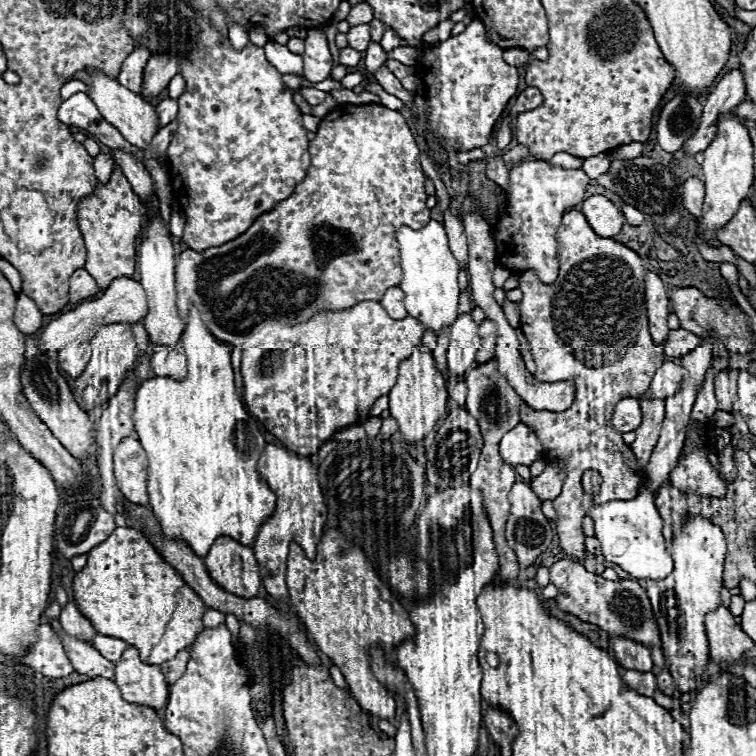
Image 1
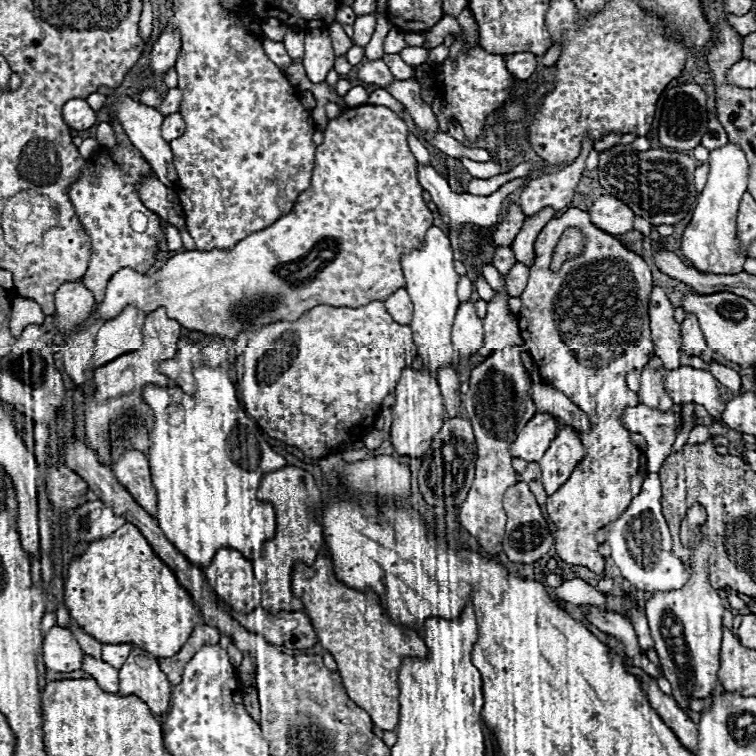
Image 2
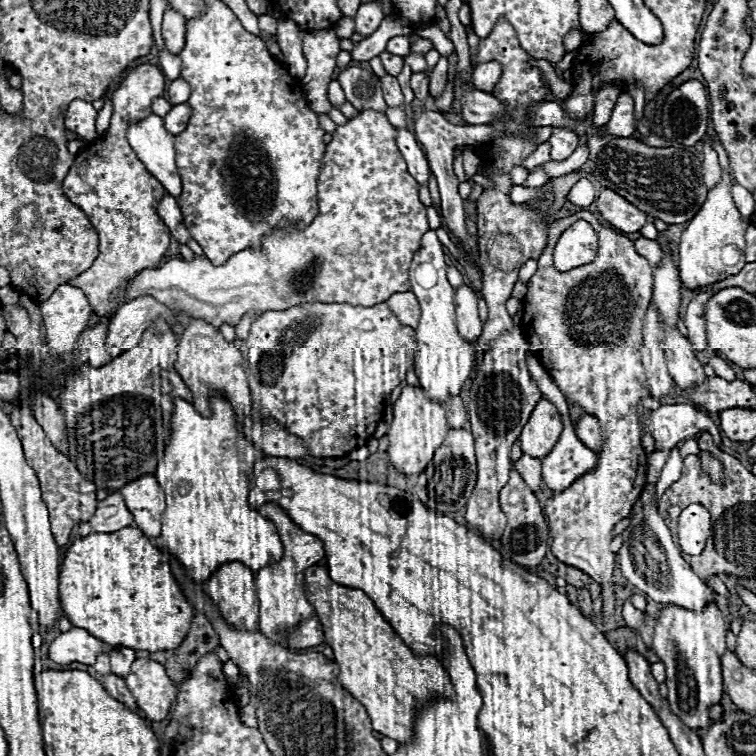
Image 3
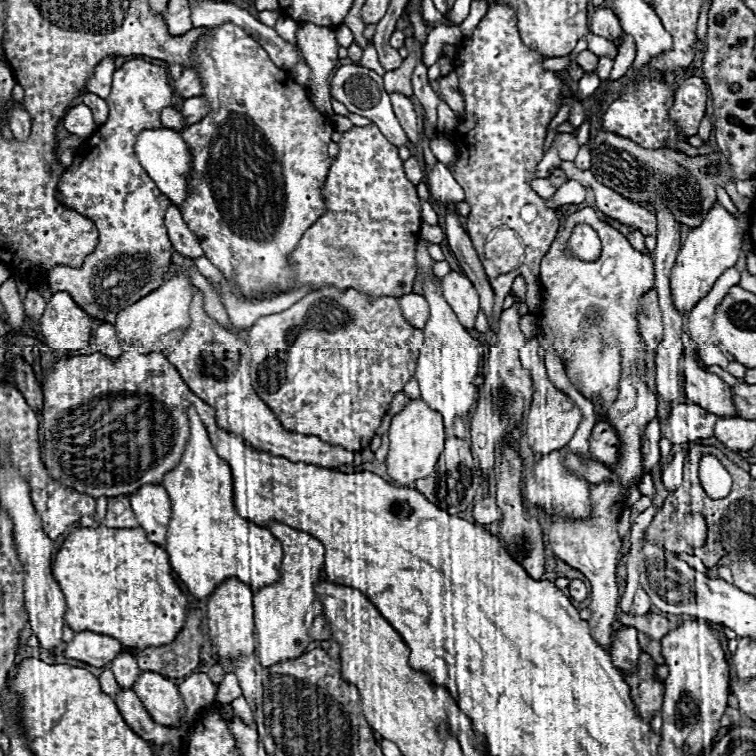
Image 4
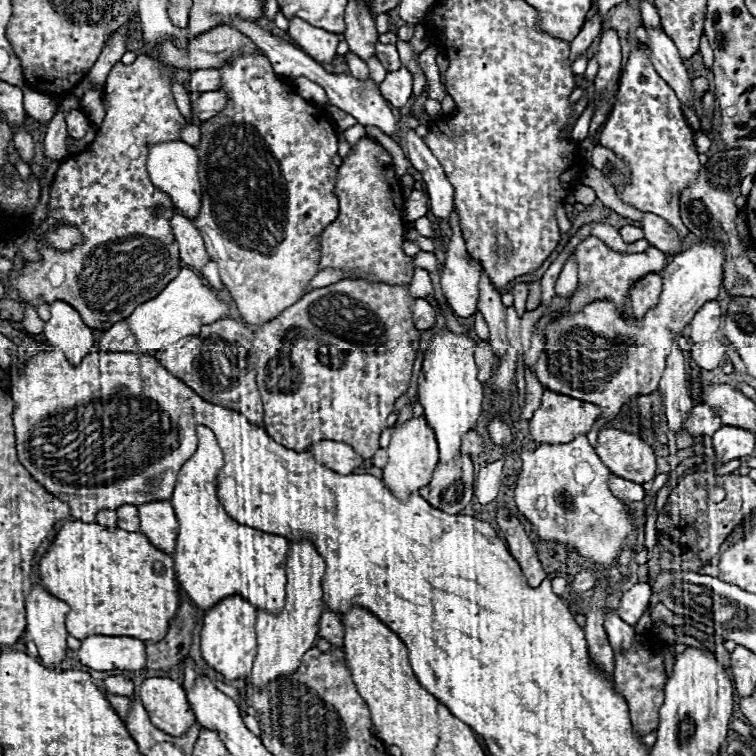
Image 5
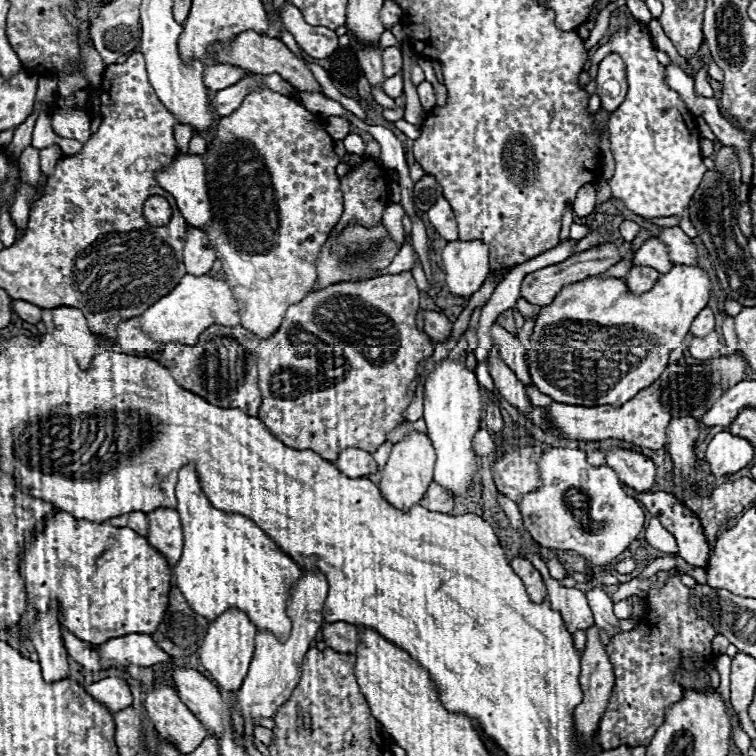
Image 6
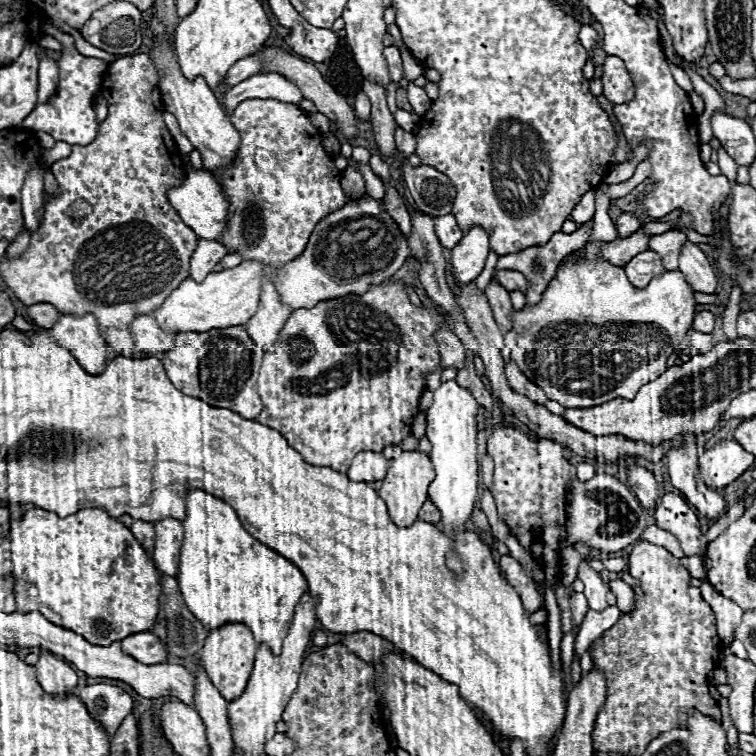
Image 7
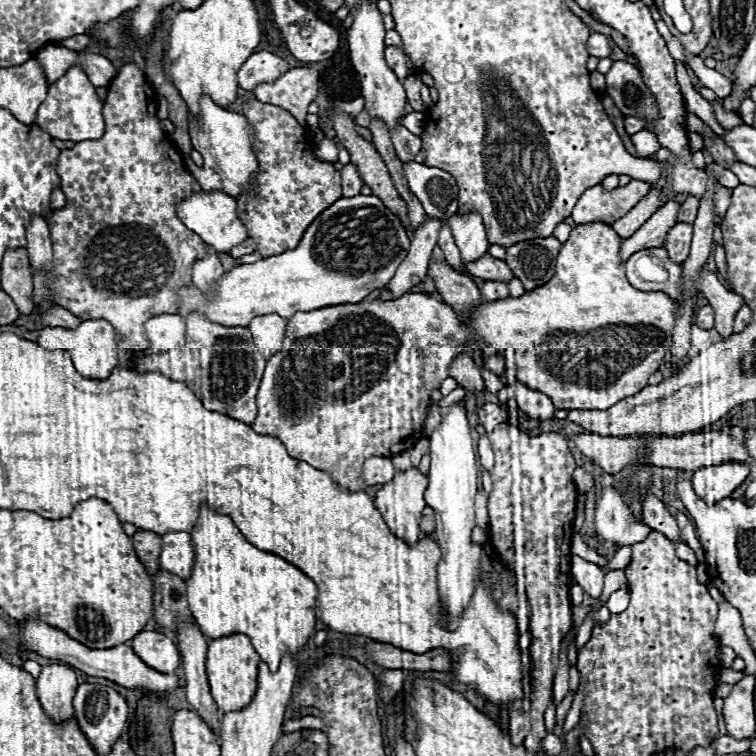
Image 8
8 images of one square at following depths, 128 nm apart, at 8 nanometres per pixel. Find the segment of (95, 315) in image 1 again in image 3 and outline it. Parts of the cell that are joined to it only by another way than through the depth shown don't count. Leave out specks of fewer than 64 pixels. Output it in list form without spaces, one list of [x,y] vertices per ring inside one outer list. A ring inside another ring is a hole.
[[[362,110],[358,112],[358,116],[350,118],[344,126],[338,126],[332,134],[332,142],[326,146],[324,158],[322,158],[322,168],[320,168],[320,176],[318,176],[318,214],[316,218],[304,226],[302,230],[298,230],[294,224],[288,224],[284,228],[274,228],[270,234],[266,234],[262,238],[260,248],[248,248],[248,250],[240,250],[238,254],[234,254],[232,258],[228,258],[224,264],[212,264],[206,256],[194,256],[194,260],[178,260],[172,258],[168,260],[164,266],[154,268],[154,270],[142,270],[140,274],[134,274],[128,280],[128,286],[124,290],[124,298],[132,300],[132,298],[142,298],[142,296],[152,296],[158,302],[164,302],[170,310],[176,310],[178,314],[186,316],[186,318],[200,318],[216,328],[220,328],[224,322],[230,326],[236,326],[240,322],[242,316],[254,312],[254,316],[260,316],[268,310],[286,310],[292,306],[300,306],[304,302],[336,302],[336,304],[350,304],[350,306],[374,306],[380,302],[386,302],[392,294],[396,292],[408,292],[410,290],[410,282],[408,282],[408,266],[412,262],[414,252],[420,248],[422,236],[428,232],[428,220],[426,220],[426,206],[420,202],[418,198],[418,188],[420,184],[408,174],[406,162],[396,146],[396,128],[388,122],[388,118],[384,114],[376,114],[376,110]]]

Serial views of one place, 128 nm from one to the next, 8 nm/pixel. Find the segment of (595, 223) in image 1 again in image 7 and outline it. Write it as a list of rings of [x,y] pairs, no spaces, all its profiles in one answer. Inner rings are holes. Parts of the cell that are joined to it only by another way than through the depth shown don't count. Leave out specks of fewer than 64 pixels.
[[[684,242],[678,262],[680,262],[680,270],[686,274],[688,282],[696,292],[712,294],[716,290],[716,284],[718,284],[716,274],[708,264],[704,252],[698,248],[698,244]]]

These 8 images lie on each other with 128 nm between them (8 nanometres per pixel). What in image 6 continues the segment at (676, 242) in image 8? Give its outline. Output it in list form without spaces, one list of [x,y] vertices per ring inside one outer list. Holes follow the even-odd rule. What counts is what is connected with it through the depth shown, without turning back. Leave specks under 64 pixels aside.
[[[648,238],[642,244],[642,248],[636,250],[632,266],[652,266],[654,270],[660,270],[660,274],[664,274],[672,268],[672,262],[668,258],[668,248],[660,240]]]

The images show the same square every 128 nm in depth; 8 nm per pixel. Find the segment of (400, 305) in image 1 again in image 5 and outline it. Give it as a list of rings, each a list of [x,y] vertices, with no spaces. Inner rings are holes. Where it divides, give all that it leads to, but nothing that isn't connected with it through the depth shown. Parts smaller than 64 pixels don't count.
[[[418,298],[412,302],[412,318],[418,330],[430,330],[438,322],[438,312],[428,300]]]

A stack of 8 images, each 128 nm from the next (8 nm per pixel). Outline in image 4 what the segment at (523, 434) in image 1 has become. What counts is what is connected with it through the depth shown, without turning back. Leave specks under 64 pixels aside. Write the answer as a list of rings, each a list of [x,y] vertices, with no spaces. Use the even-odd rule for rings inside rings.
[[[536,338],[528,340],[526,346],[520,348],[520,360],[522,360],[522,366],[530,370],[532,374],[532,380],[534,380],[534,402],[530,406],[530,412],[528,412],[528,422],[526,422],[526,440],[528,440],[528,446],[538,454],[538,456],[544,456],[544,454],[550,454],[552,450],[560,450],[564,448],[572,434],[576,432],[580,420],[582,420],[582,412],[576,404],[572,404],[572,400],[562,394],[560,390],[556,390],[552,386],[552,382],[548,380],[546,376],[546,368],[538,356],[538,342]]]

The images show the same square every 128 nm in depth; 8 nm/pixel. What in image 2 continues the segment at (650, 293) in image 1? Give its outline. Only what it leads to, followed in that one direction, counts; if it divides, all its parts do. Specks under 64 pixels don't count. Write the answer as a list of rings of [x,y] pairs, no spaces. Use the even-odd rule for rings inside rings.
[[[654,286],[650,294],[650,328],[654,354],[662,358],[664,368],[676,370],[686,366],[688,354],[680,348],[680,324],[674,322],[674,306],[660,286]]]

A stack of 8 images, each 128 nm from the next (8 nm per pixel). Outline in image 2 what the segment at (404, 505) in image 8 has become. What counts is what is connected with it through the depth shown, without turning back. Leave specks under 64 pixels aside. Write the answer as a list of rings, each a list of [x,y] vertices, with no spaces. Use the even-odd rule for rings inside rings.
[[[404,368],[402,376],[396,384],[394,396],[396,396],[396,402],[392,406],[394,422],[392,422],[392,432],[390,432],[394,450],[402,456],[420,458],[428,452],[434,436],[440,432],[444,418],[446,418],[444,400],[440,394],[438,380],[434,374],[428,374],[428,370],[424,370],[424,368],[420,368],[420,370]]]

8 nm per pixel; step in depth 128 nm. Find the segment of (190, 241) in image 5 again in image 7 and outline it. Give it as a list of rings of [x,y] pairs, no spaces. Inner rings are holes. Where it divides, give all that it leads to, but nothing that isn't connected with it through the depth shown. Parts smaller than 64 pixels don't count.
[[[198,238],[198,246],[190,256],[190,278],[196,282],[202,282],[226,254],[232,254],[232,252],[220,242]]]

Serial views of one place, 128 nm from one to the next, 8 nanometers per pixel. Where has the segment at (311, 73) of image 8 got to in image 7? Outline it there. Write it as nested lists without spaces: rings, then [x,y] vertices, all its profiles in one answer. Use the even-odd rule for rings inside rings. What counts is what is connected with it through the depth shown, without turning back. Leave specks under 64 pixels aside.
[[[260,72],[232,88],[228,88],[224,92],[224,108],[228,112],[232,112],[240,102],[250,100],[250,98],[276,98],[280,102],[288,102],[288,104],[300,104],[302,94],[298,90],[298,86],[290,80],[286,80],[280,74],[272,74],[272,72]]]

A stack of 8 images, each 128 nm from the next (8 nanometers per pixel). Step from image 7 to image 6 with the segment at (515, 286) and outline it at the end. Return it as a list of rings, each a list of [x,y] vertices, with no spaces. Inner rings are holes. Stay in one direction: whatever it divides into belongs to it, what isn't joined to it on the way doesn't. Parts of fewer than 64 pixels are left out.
[[[612,242],[600,244],[600,246],[592,248],[592,250],[584,250],[584,252],[576,254],[576,256],[572,256],[572,258],[566,258],[564,262],[560,262],[556,266],[546,266],[542,270],[526,274],[526,278],[522,280],[522,298],[528,300],[530,304],[536,304],[536,306],[548,306],[564,286],[568,286],[572,282],[580,282],[580,280],[584,280],[588,276],[598,276],[604,270],[608,270],[610,266],[614,266],[616,262],[620,262],[620,250]]]

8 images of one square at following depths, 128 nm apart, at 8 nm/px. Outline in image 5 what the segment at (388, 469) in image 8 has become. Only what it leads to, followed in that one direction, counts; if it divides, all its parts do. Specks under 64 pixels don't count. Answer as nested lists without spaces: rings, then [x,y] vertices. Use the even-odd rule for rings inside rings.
[[[324,440],[308,446],[304,452],[310,452],[318,464],[328,466],[338,474],[352,474],[362,464],[362,458],[344,442]]]

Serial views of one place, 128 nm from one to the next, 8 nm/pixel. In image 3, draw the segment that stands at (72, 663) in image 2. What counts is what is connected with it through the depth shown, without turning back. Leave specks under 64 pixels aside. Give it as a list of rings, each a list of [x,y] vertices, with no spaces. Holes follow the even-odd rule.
[[[70,628],[68,632],[60,632],[54,642],[48,648],[50,660],[56,664],[88,664],[92,666],[96,662],[98,652],[108,652],[112,646],[100,642],[92,634],[88,634],[82,628]]]

